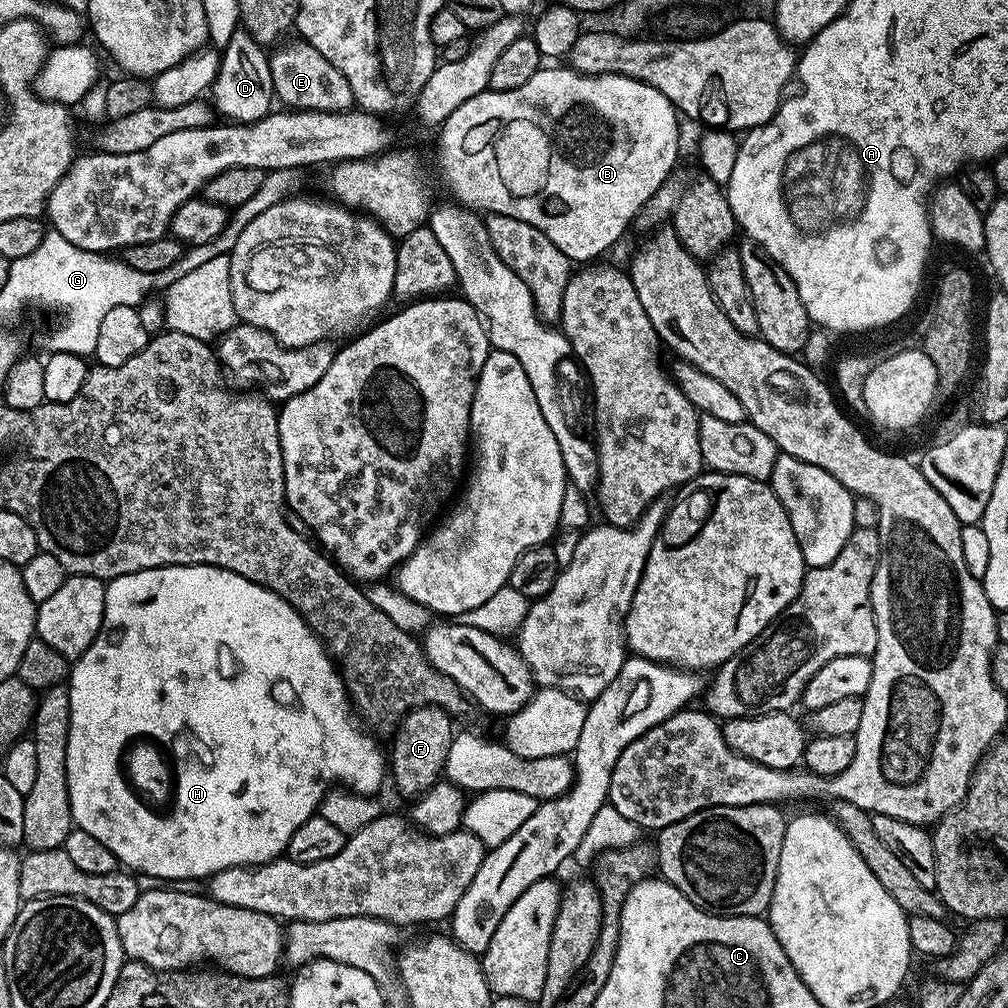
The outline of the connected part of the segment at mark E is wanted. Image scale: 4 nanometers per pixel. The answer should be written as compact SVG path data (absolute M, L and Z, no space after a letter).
M299 38L293 44L284 42L270 56L270 78L273 80L274 96L285 109L302 112L347 112L353 107L350 82L342 78L342 70L322 58L314 46Z

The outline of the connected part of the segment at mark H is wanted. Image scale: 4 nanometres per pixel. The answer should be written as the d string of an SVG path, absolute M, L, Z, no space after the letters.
M172 564L169 568L147 568L134 574L119 576L107 581L105 590L105 616L102 618L101 628L93 640L93 644L86 650L79 660L75 661L70 668L70 683L68 684L70 698L70 730L69 745L66 746L66 778L68 779L69 810L72 812L72 822L75 827L86 830L86 834L98 838L116 856L117 861L125 869L144 876L157 876L160 882L180 882L176 880L200 880L218 874L227 868L246 868L258 864L265 864L271 860L281 859L288 851L288 843L294 830L302 826L311 816L317 815L319 806L324 800L324 795L330 790L330 786L337 780L337 785L347 786L351 791L365 797L371 797L371 792L376 792L386 784L386 773L390 764L386 759L386 752L376 745L377 737L369 734L363 727L358 725L357 717L354 715L352 701L348 698L348 691L344 689L344 679L341 678L337 665L328 654L323 642L310 630L310 626L278 594L242 578L225 568L215 568L209 564Z

